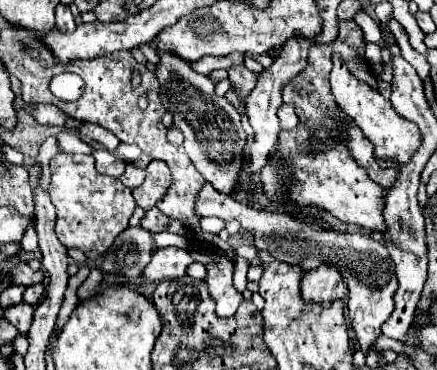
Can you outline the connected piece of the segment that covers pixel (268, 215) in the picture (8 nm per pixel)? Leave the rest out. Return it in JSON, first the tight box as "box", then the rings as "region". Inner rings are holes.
{"box":[194,184,398,354],"region":[[[204,184],[198,192],[194,214],[200,218],[216,216],[226,222],[238,220],[240,228],[252,238],[258,250],[270,252],[276,260],[298,264],[306,272],[318,268],[320,264],[338,266],[340,276],[348,286],[348,316],[360,342],[360,350],[366,354],[370,348],[370,340],[374,340],[374,336],[380,336],[380,326],[388,320],[392,312],[392,296],[398,288],[398,280],[394,276],[394,262],[384,244],[372,240],[366,234],[348,234],[338,230],[324,230],[320,226],[310,226],[286,212],[252,208],[230,196],[222,196],[212,184]]]}

